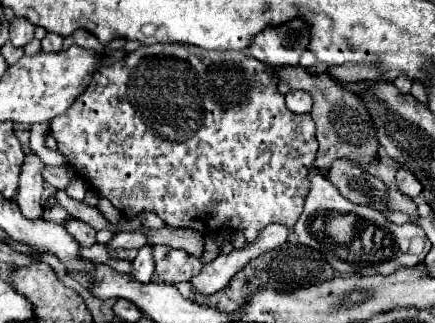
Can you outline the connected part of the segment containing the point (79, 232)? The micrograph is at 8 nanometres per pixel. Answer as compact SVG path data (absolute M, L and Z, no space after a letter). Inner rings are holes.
M67 218L63 226L67 228L69 234L73 234L75 240L79 240L81 246L93 246L95 244L95 230L89 224L85 224L83 220Z

